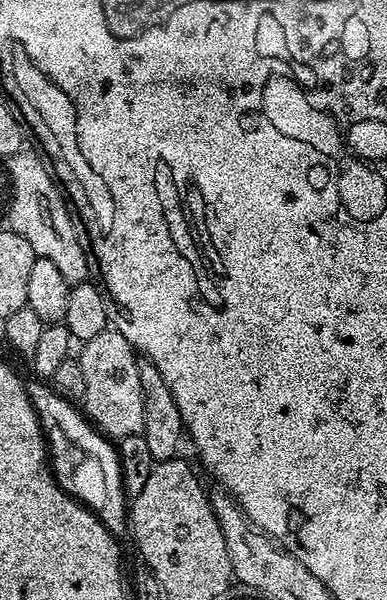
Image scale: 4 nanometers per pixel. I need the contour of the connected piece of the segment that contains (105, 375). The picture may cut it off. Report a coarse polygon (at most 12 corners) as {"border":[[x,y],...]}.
{"border":[[109,327],[82,342],[82,412],[111,439],[142,433],[140,358]]}

